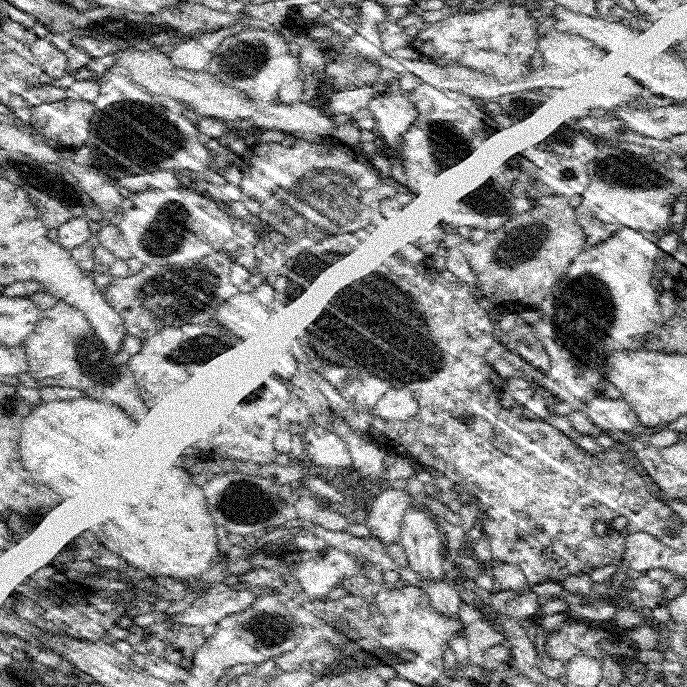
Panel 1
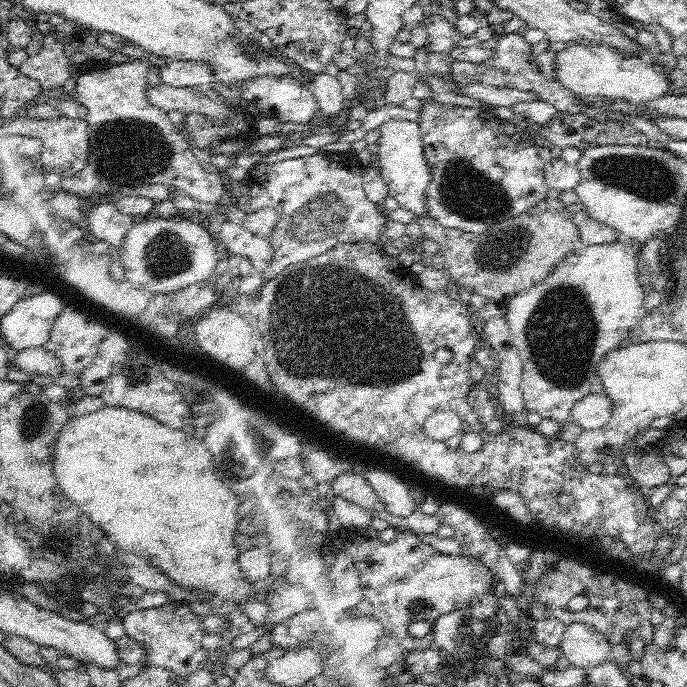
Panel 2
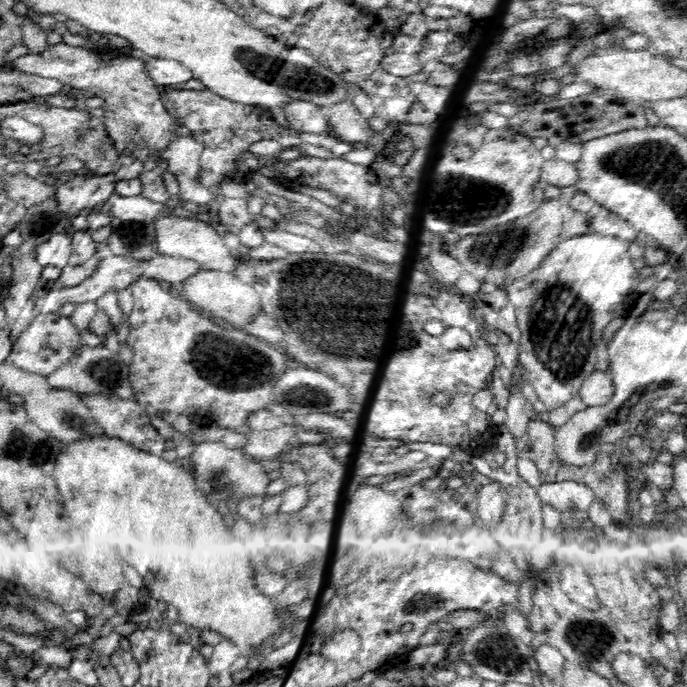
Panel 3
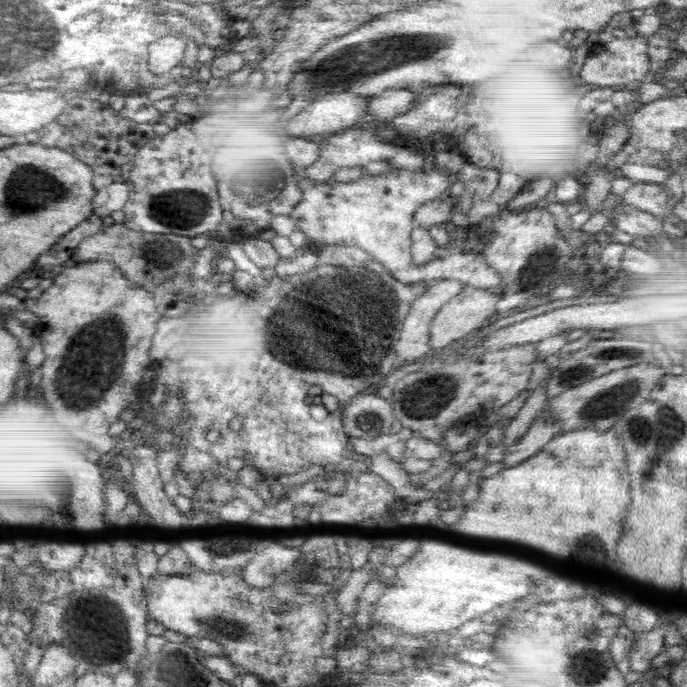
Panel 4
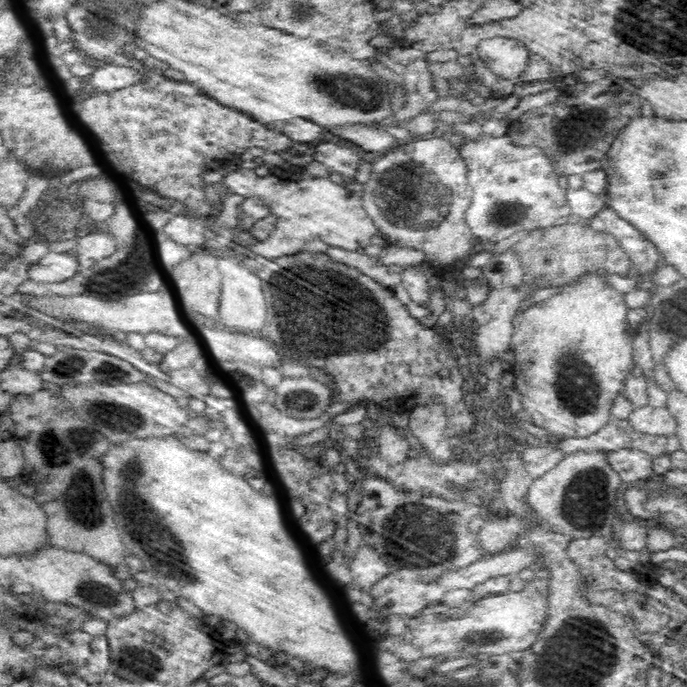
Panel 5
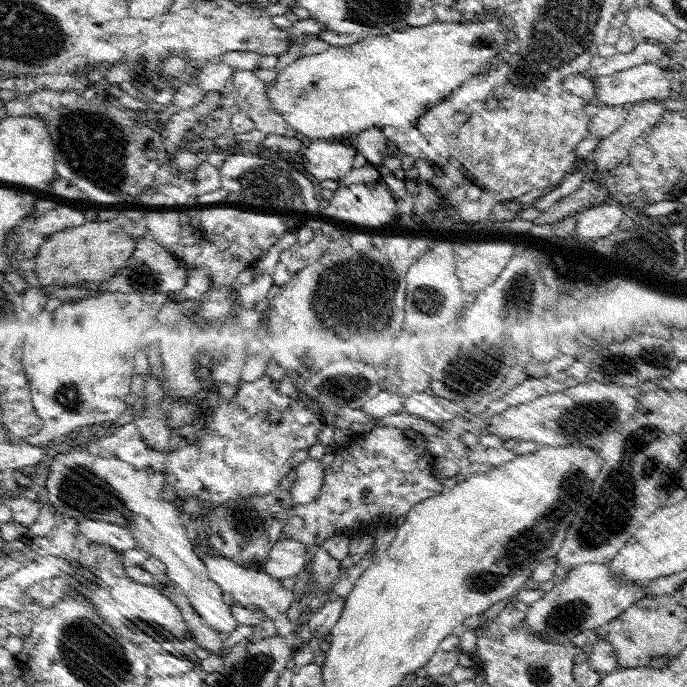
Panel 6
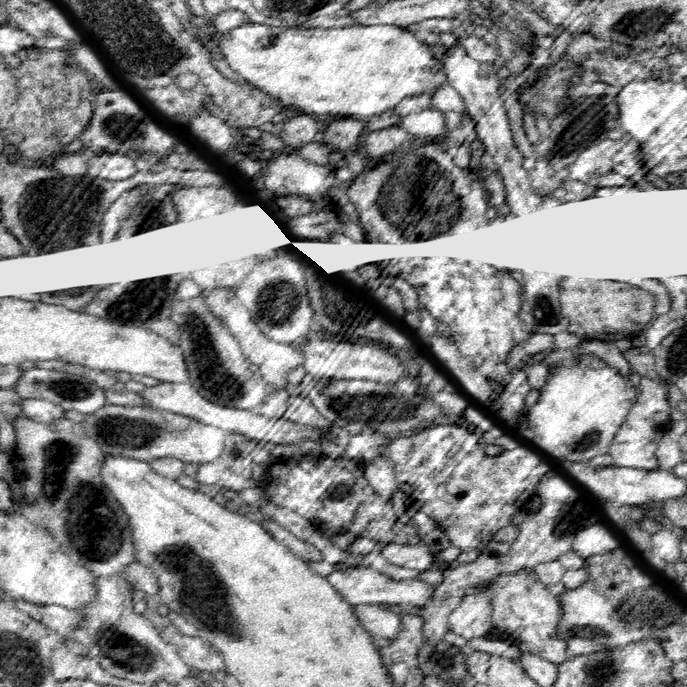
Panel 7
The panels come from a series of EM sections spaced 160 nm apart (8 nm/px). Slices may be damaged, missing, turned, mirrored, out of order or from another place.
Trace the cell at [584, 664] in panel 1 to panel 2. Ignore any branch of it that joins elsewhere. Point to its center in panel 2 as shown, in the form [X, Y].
[583, 645]

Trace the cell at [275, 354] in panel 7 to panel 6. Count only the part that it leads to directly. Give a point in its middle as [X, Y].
[413, 380]

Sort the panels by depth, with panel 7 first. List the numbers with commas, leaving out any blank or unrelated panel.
7, 6, 5, 4, 3, 2, 1

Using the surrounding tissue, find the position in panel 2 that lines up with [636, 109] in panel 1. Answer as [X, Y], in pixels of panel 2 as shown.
[622, 97]

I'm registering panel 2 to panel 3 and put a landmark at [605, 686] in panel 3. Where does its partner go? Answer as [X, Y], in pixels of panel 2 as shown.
[608, 657]

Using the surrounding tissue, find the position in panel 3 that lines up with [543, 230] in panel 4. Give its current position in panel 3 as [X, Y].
[140, 217]

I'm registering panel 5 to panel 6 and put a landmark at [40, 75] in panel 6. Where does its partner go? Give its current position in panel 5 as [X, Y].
[635, 63]

